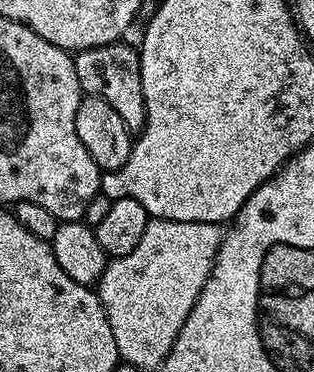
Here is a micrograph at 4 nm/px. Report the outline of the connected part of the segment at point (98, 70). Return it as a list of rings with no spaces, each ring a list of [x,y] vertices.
[[[125,41],[99,45],[95,49],[79,51],[73,55],[75,77],[79,77],[79,85],[85,95],[97,95],[119,117],[123,117],[123,125],[127,125],[130,133],[145,130],[145,102],[143,101],[143,77],[141,76],[141,57],[136,46],[128,47]]]

